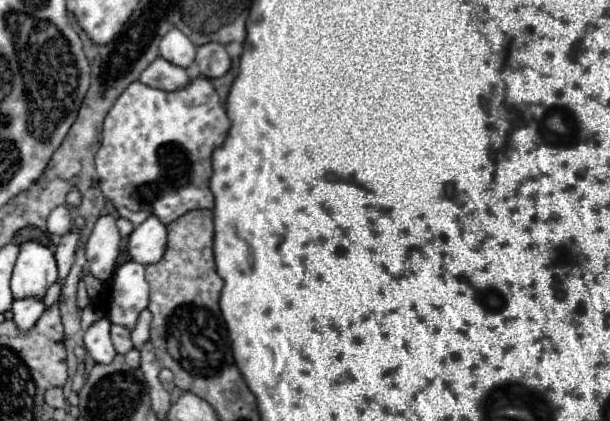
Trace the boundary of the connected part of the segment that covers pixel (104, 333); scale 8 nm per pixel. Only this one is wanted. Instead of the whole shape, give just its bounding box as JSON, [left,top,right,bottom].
[85,319,117,365]

